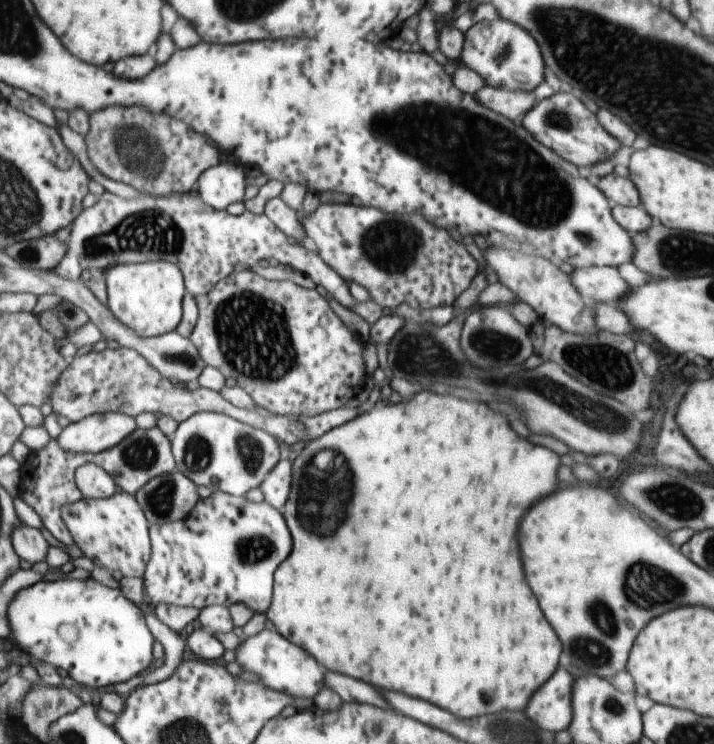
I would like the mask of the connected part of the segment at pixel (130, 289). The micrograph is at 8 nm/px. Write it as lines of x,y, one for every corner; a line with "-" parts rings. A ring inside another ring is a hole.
164,260
139,264
119,264
104,272
107,286
107,306
131,332
153,338
167,333
173,334
184,315
185,288
184,271

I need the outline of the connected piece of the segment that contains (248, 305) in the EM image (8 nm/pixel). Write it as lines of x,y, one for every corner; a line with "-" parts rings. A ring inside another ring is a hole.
247,269
239,272
233,271
231,277
221,280
208,293
196,297
199,307
199,318
190,339
197,347
197,350
199,350
199,354
201,354
201,358
205,361
206,366
219,368
225,378
233,378
236,385
251,397
255,405
261,406
261,408
268,410
274,415
312,417
320,415
322,412
345,407
347,400
354,398
355,394
361,390
361,384
363,384
363,378
365,378
364,348
359,344
359,340
345,328
345,324
331,312
327,301
319,296
315,290
299,287
289,279
281,281
267,280

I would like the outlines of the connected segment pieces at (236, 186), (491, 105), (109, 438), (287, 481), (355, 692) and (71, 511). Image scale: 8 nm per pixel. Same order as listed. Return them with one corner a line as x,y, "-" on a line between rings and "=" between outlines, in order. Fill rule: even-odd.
226,160
210,168
200,176
195,192
215,210
225,210
229,204
240,202
245,194
245,174
241,167
=
485,85
474,96
481,106
485,106
509,120
515,120
525,112
529,112
535,104
533,91
511,91
=
119,412
95,413
69,423
56,438
67,452
99,454
121,444
136,429
137,420
132,416
=
286,456
265,475
259,490
263,494
263,501
272,505
278,511
282,510
291,488
292,468
=
325,672
325,686
329,682
329,688
343,700
343,702
359,702
359,704
377,704
377,708
387,708
387,702
381,698
381,694
359,680
353,680
343,674
327,674
=
121,491
106,499
95,500
84,497
83,500
71,503
64,509
63,520
72,532
76,546
95,566
108,570
110,574
121,572
123,577
143,579
149,561
152,559
151,523
136,496

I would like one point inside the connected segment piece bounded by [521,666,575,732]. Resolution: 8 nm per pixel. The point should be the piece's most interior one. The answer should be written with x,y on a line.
551,710

